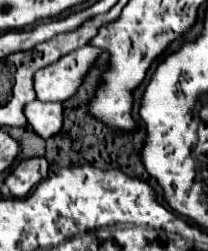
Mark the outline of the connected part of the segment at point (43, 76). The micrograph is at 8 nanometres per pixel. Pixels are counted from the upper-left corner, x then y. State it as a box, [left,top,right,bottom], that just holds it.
[34,45,104,101]

